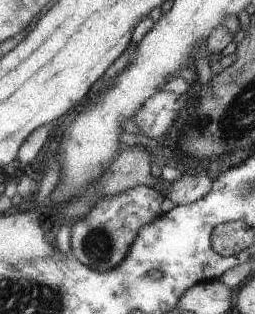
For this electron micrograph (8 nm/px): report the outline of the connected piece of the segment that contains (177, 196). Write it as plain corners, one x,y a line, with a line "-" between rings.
208,172
182,175
180,179
170,183
170,189
166,193
166,198
170,199
175,206
191,204
202,197
206,197
214,187
214,175

